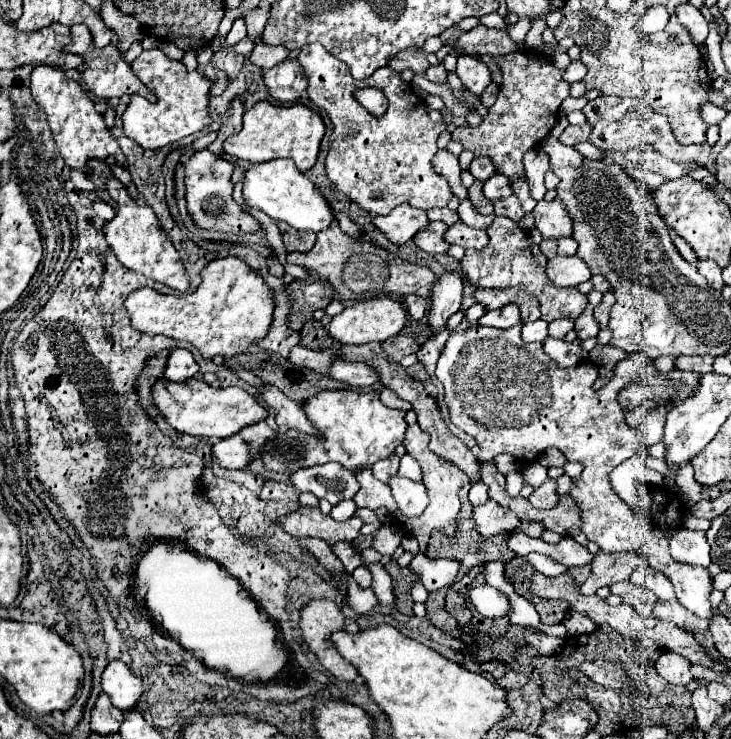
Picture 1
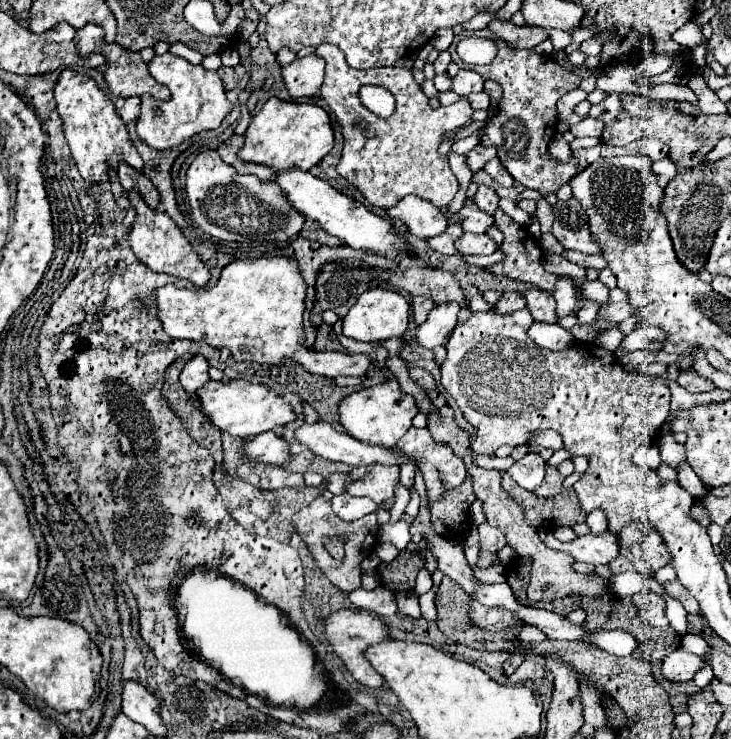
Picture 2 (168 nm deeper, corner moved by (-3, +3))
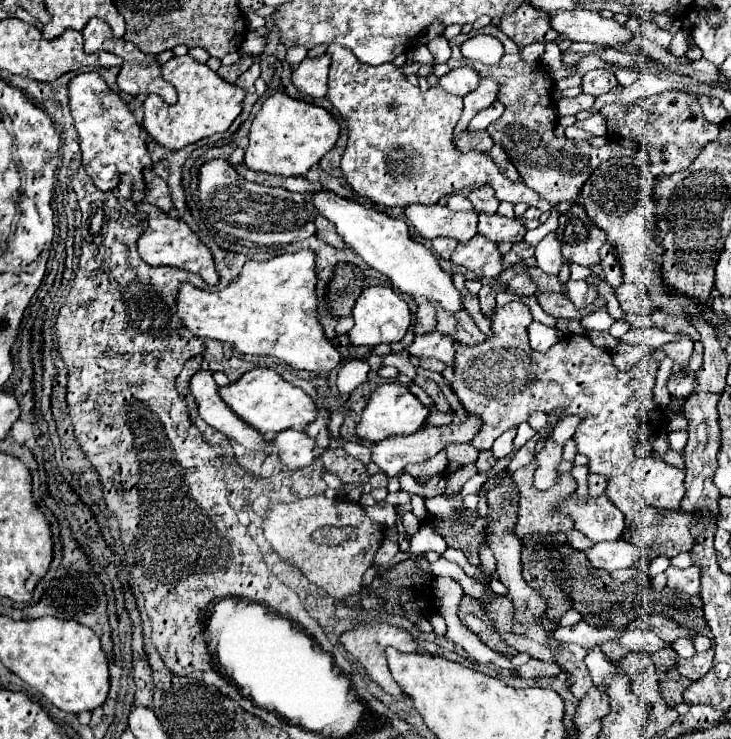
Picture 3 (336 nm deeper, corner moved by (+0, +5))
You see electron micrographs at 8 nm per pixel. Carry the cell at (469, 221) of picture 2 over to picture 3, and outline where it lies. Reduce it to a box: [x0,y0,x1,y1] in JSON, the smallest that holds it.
[479,214,525,242]

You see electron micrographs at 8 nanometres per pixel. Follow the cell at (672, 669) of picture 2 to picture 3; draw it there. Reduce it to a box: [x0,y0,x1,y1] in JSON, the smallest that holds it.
[675,648,713,680]

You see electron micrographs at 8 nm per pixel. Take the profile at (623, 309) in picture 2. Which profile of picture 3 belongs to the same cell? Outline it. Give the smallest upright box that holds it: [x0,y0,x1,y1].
[615,284,655,314]

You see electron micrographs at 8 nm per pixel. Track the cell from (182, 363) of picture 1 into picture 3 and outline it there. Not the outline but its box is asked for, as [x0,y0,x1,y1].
[189,370,267,450]

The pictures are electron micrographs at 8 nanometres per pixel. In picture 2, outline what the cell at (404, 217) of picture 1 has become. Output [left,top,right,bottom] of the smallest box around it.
[388,196,448,238]

